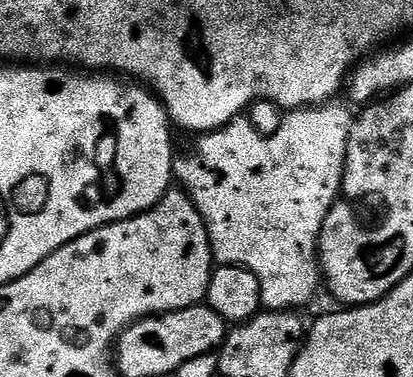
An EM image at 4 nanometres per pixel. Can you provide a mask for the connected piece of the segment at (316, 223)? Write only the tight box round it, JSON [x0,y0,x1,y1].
[175,103,354,310]

